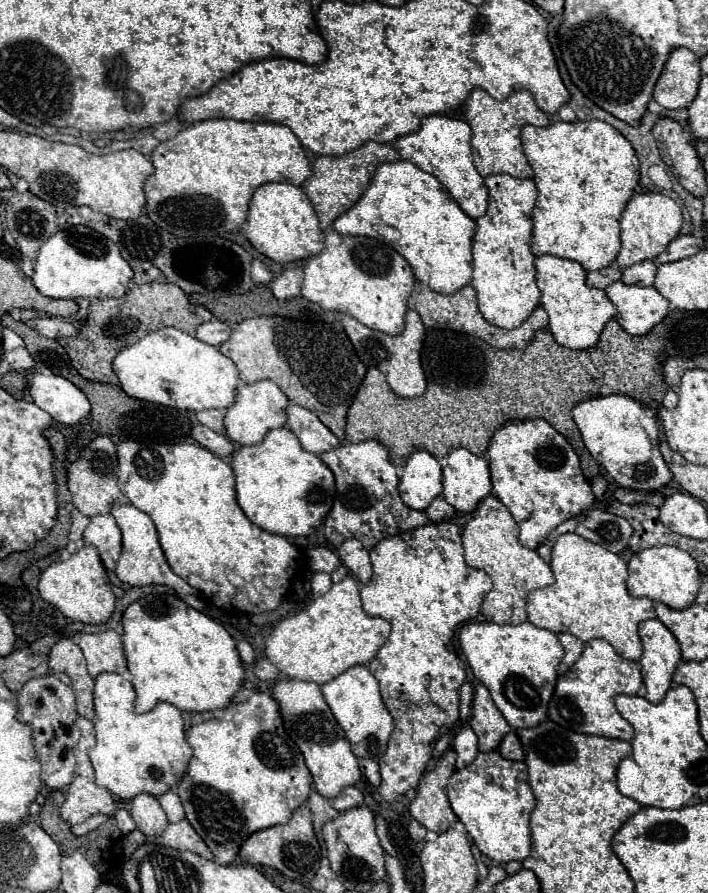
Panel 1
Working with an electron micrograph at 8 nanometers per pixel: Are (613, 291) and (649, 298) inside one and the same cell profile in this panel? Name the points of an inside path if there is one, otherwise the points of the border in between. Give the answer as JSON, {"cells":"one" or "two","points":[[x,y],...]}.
{"cells":"one","points":[[642,293]]}

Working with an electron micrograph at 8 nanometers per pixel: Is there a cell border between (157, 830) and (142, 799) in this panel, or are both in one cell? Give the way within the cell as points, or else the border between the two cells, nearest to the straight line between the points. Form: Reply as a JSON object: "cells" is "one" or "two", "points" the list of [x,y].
{"cells":"one","points":[[145,817]]}

